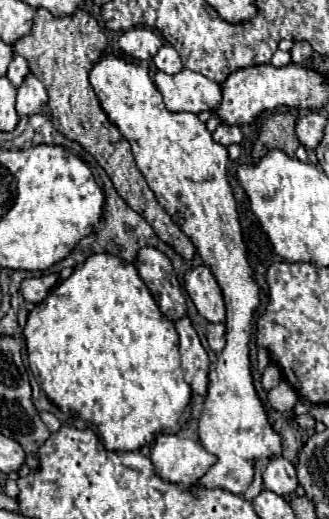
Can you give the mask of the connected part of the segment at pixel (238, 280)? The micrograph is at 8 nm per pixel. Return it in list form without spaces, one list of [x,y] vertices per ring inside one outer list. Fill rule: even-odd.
[[[104,56],[90,72],[90,84],[100,98],[102,108],[106,110],[112,124],[118,126],[118,130],[124,134],[124,138],[132,146],[132,154],[136,160],[136,166],[144,174],[150,190],[156,194],[158,204],[170,214],[174,224],[192,240],[196,252],[204,260],[204,264],[212,270],[216,276],[224,302],[226,302],[226,348],[218,354],[218,360],[214,364],[214,370],[210,372],[210,384],[208,394],[204,400],[204,410],[198,422],[198,442],[218,458],[218,462],[198,480],[198,488],[222,488],[232,494],[242,496],[246,488],[252,484],[254,478],[254,464],[264,458],[272,458],[282,452],[282,438],[272,428],[266,408],[254,388],[252,370],[250,370],[250,336],[252,336],[252,316],[254,310],[260,306],[260,288],[254,280],[254,270],[248,264],[246,258],[246,246],[242,240],[242,228],[238,220],[236,200],[228,182],[228,152],[224,146],[216,144],[212,140],[212,134],[208,132],[206,124],[198,120],[194,114],[184,112],[168,112],[162,94],[154,86],[148,70],[142,64],[130,62],[120,56]]]

